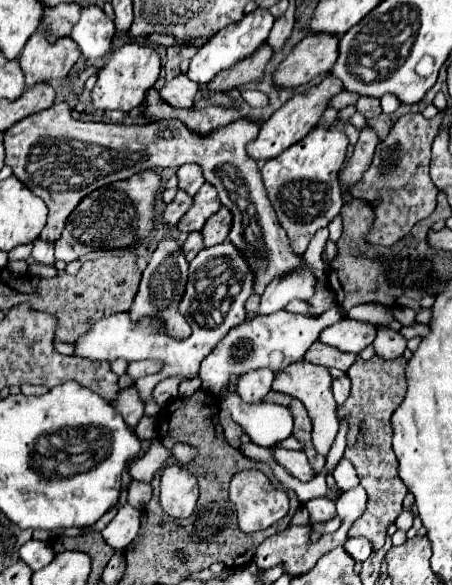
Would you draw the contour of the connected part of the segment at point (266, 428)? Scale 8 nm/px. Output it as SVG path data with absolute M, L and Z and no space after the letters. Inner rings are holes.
M236 380L230 382L228 394L222 398L220 408L228 410L234 422L238 422L258 446L270 448L288 438L292 432L292 416L288 408L267 400L259 402L259 408L251 408L236 394Z

